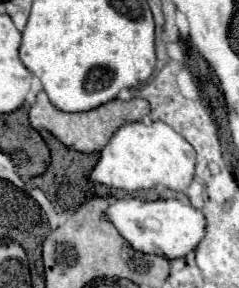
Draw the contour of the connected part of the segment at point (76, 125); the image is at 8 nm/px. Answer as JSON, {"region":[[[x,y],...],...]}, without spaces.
{"region":[[[38,92],[36,102],[32,104],[28,118],[30,118],[30,124],[32,124],[36,130],[40,130],[40,128],[48,130],[50,134],[54,134],[54,136],[56,136],[64,146],[68,146],[68,148],[74,148],[74,150],[78,150],[78,152],[100,152],[100,150],[106,146],[106,142],[110,140],[110,136],[112,136],[122,124],[142,120],[142,116],[144,116],[142,112],[146,112],[146,110],[142,110],[140,104],[136,102],[136,98],[132,98],[132,100],[128,100],[128,102],[110,100],[110,102],[102,104],[102,106],[98,106],[98,108],[94,108],[94,110],[70,114],[70,112],[62,112],[62,110],[54,108],[54,106],[50,104],[48,96],[46,96],[44,92]]]}

